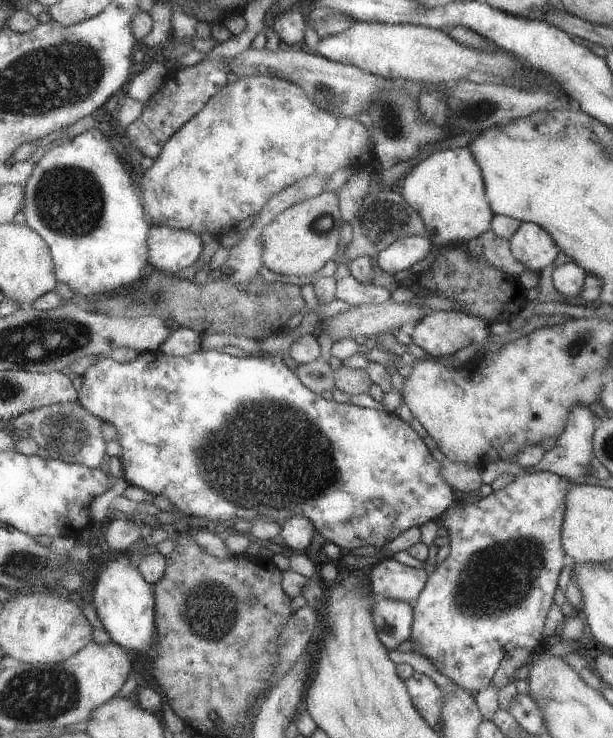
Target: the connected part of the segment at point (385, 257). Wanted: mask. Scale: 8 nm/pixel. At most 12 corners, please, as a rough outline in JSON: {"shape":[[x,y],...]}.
{"shape":[[407,235],[381,249],[372,262],[383,272],[409,269],[433,244]]}

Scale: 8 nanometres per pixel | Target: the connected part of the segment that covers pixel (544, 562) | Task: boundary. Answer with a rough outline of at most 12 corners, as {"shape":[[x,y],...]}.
{"shape":[[549,471],[435,520],[407,641],[472,697],[565,576]]}

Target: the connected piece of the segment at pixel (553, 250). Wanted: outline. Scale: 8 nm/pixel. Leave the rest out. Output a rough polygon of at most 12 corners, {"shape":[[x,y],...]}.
{"shape":[[522,222],[507,242],[519,270],[539,272],[560,253],[551,236]]}

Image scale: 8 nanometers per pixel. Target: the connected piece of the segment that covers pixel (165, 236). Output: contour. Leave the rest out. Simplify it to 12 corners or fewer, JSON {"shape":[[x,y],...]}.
{"shape":[[148,227],[146,262],[172,275],[199,258],[202,238]]}

